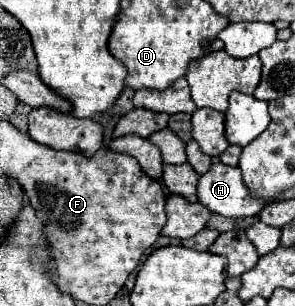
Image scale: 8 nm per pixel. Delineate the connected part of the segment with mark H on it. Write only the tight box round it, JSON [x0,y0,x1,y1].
[199,163,267,217]

